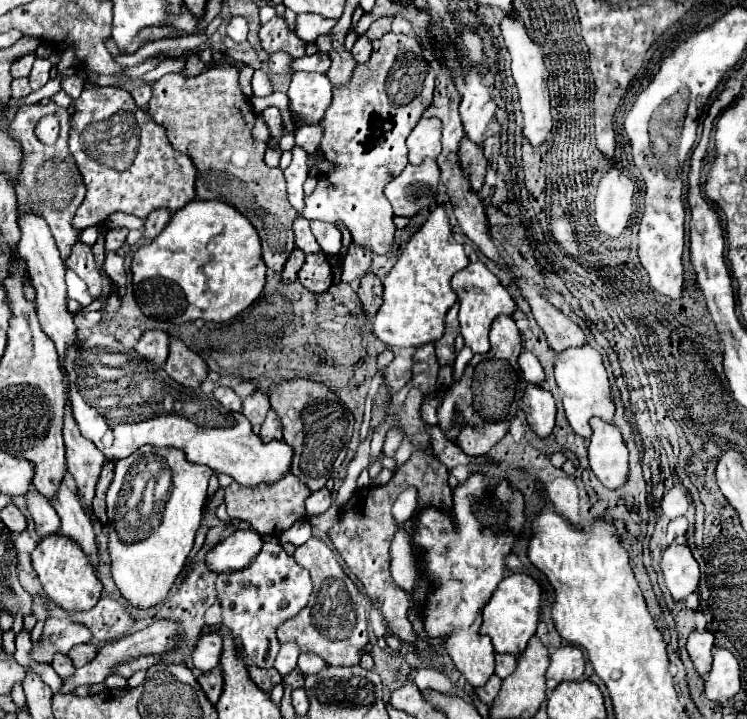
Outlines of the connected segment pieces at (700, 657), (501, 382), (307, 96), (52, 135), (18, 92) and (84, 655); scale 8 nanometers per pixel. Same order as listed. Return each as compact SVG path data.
M692 632L688 636L688 654L698 670L700 676L708 674L712 668L712 648L714 648L714 636L710 632Z
M498 316L490 330L490 350L486 356L474 356L462 378L452 380L448 388L442 390L442 402L438 406L438 426L442 432L450 432L460 420L460 434L456 444L470 456L488 454L490 448L504 438L510 430L510 422L518 412L518 390L522 382L522 372L518 368L518 356L522 352L522 338L516 322L510 316Z
M294 72L287 96L290 110L296 116L304 116L308 124L316 124L332 100L332 84L324 74Z
M48 116L48 118L44 118L44 120L38 122L36 134L38 134L38 138L40 138L42 142L52 144L52 142L58 138L58 130L60 130L58 118L56 118L56 116Z
M14 78L12 80L12 98L24 98L28 96L32 90L28 86L28 78Z
M82 644L82 646L74 646L70 650L70 660L74 664L74 668L82 668L84 664L92 662L96 658L96 650L92 644Z

